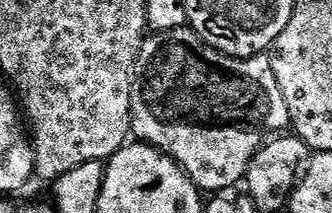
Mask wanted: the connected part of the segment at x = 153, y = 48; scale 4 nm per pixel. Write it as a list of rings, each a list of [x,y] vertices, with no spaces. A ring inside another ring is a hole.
[[[186,26],[159,34],[151,33],[143,41],[142,49],[138,52],[138,65],[134,68],[132,108],[130,109],[130,128],[133,137],[139,143],[155,146],[170,157],[194,181],[194,185],[198,187],[199,191],[226,192],[229,186],[234,186],[237,182],[239,185],[246,177],[246,170],[250,167],[252,156],[256,156],[262,143],[267,141],[268,136],[281,135],[289,126],[288,104],[284,104],[284,96],[280,96],[280,84],[276,84],[276,76],[272,72],[272,64],[266,54],[257,54],[251,58],[229,58],[226,54],[216,52],[216,48],[204,44],[204,40],[200,40],[200,36],[196,36],[196,32]]]

